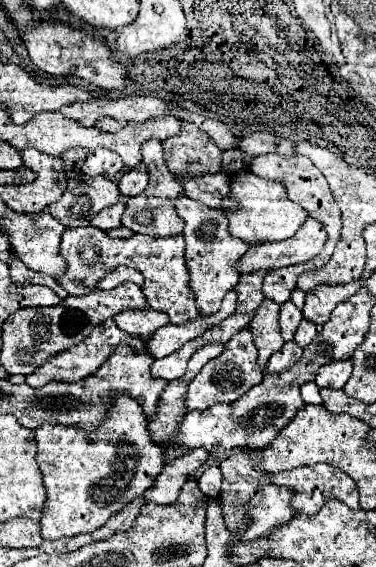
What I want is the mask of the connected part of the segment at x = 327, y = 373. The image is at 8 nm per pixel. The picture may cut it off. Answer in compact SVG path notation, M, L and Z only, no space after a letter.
M332 361L324 367L320 367L318 375L316 375L316 385L322 387L330 387L330 389L342 389L348 381L348 377L352 375L352 361Z

